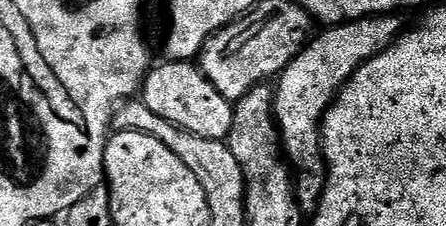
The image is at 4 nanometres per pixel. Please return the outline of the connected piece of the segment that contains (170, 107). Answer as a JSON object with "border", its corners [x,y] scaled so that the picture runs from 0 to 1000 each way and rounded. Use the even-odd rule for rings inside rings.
{"border":[[[388,265],[365,288],[341,296],[321,354],[316,438],[343,504],[361,504],[370,540],[388,540],[433,593],[451,593],[451,611],[478,611],[507,624],[513,575],[522,558],[527,500],[520,447],[509,442],[460,345],[460,327],[435,279]]]}

